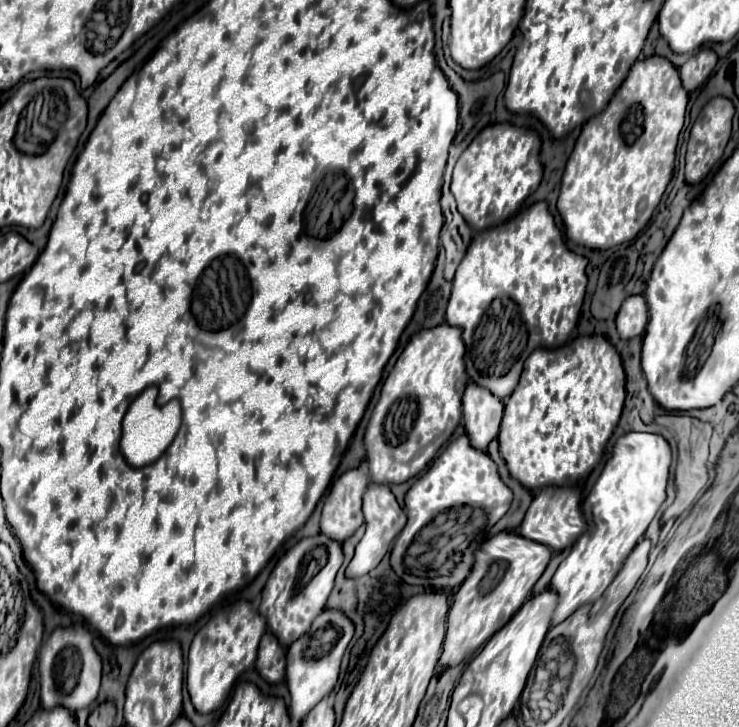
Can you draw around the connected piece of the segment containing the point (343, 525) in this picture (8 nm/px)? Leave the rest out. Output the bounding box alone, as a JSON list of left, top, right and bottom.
[320,469,370,543]

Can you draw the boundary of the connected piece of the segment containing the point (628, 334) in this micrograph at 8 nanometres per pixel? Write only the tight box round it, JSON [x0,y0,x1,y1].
[616,295,648,339]

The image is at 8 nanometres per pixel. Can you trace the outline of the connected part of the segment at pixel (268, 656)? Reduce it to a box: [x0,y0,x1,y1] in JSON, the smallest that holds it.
[256,631,286,685]

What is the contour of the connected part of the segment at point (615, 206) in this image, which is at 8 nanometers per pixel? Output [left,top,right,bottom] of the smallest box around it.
[558,55,688,249]

